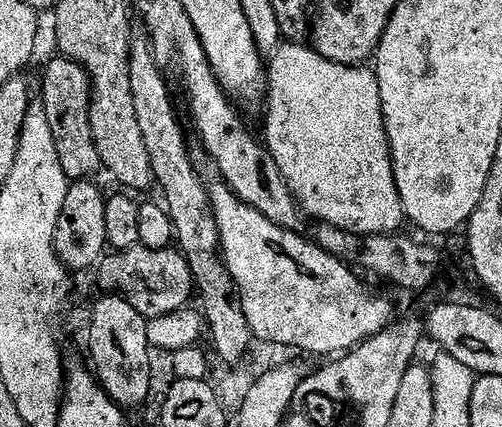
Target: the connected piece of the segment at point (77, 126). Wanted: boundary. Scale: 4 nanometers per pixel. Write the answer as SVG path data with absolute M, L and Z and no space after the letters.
M61 54L55 55L55 60L50 60L46 64L46 69L42 72L42 101L40 101L40 107L43 112L46 113L48 118L48 126L52 126L52 138L56 142L56 154L60 156L60 167L64 170L66 179L73 182L75 180L88 180L91 179L95 174L94 171L99 171L100 165L98 162L98 151L94 145L94 139L92 138L92 130L90 129L90 78L82 69L80 64L77 64L74 60L70 60L66 56Z

